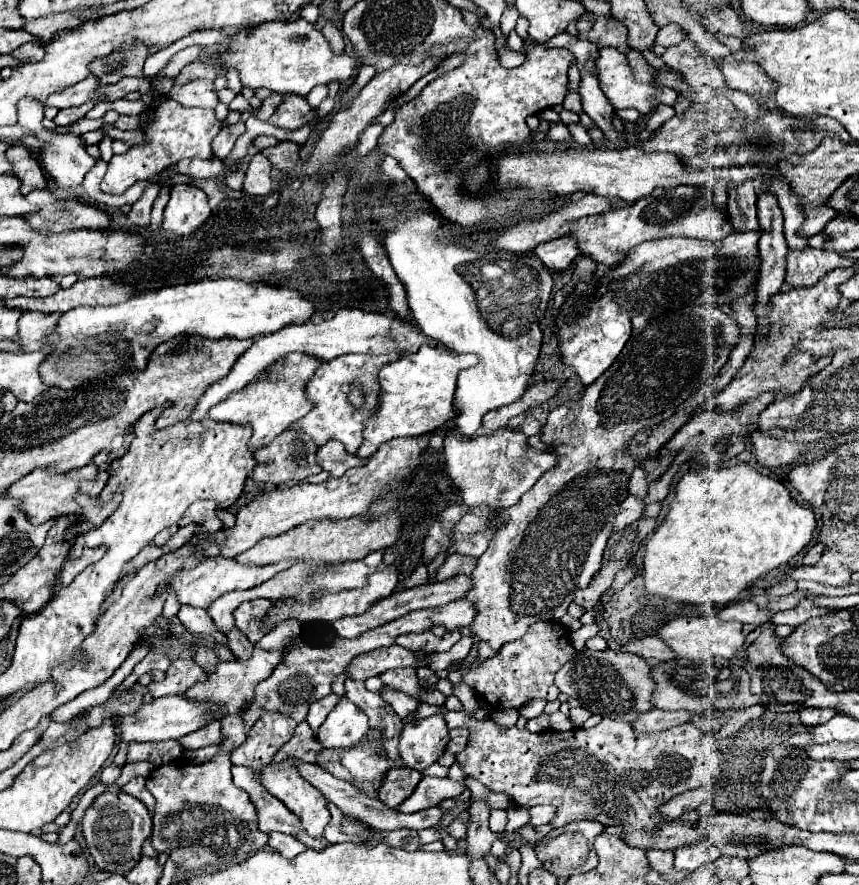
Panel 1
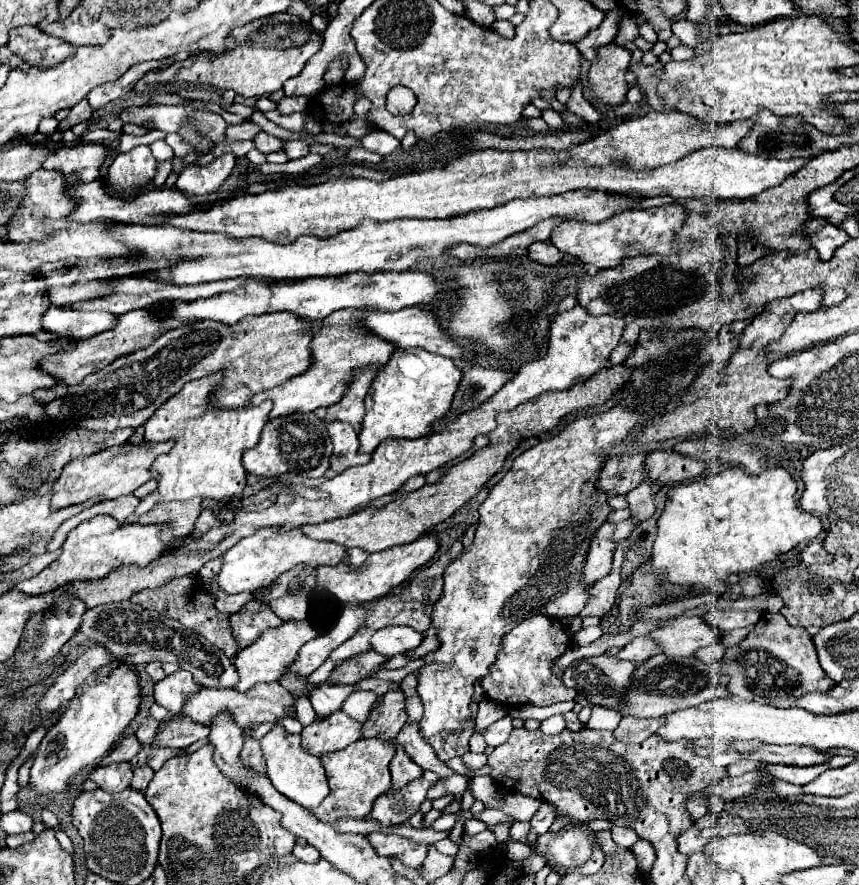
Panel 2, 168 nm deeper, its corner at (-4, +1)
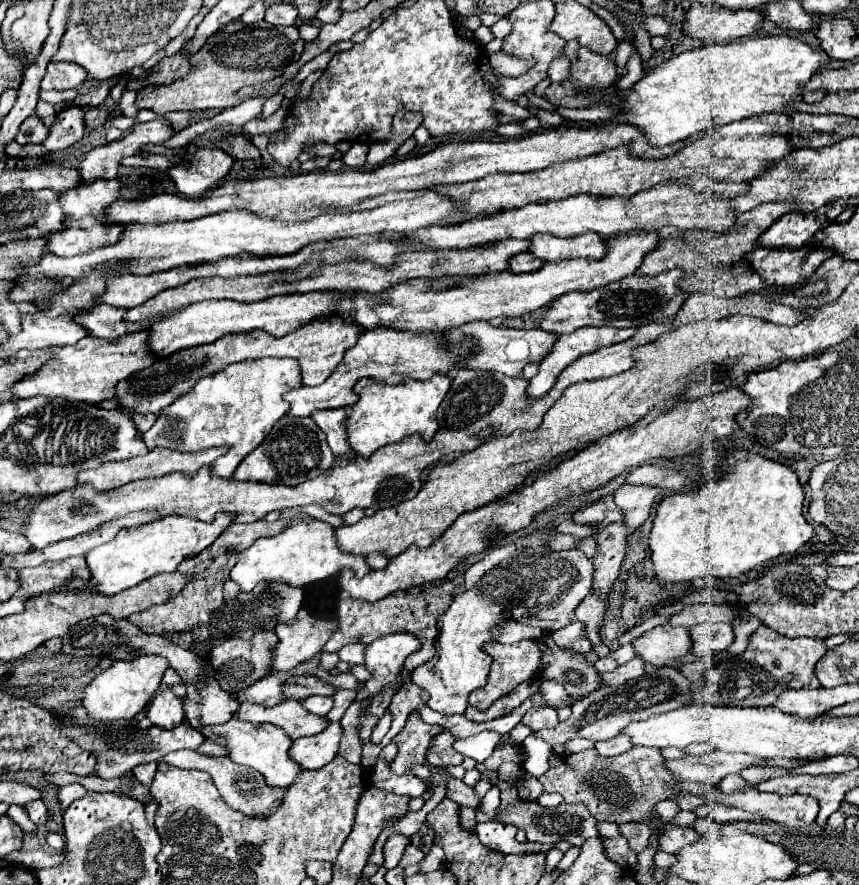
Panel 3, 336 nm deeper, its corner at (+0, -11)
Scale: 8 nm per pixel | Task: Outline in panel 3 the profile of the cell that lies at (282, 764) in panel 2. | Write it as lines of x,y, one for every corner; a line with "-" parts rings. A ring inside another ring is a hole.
231,718
227,724
213,726
211,730
213,730
213,734
223,736
227,740
225,750
233,762
251,766
253,770
261,772
265,776
267,784
271,784
271,786
289,788
293,784
295,776
301,772
301,766
297,762
293,762
287,754
287,750
291,748
289,736
285,736
285,732
273,724
253,724
253,722
241,722
237,718

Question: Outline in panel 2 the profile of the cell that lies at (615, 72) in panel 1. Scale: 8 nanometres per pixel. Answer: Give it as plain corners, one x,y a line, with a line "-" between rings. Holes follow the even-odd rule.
607,44
597,48
597,64
591,64
589,70
589,84
599,100
619,106
627,98
629,82
627,82
627,70
631,62
631,52
627,48

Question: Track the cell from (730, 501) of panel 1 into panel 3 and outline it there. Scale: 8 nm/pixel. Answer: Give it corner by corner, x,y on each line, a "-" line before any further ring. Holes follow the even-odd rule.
733,450
717,460
729,464
721,478
695,492
665,496
657,506
649,546
661,580
685,582
709,574
735,578
771,558
797,552
815,534
803,516
805,494
791,466
749,450

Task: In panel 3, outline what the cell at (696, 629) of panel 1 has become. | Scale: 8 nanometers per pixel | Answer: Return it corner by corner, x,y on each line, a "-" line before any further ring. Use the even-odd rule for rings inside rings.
663,624
635,638
633,646
641,660
661,668
691,650
691,636
681,626

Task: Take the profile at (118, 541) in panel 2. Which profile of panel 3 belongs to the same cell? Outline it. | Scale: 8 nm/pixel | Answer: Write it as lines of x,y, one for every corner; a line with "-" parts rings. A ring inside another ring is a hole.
219,512
213,522
201,522
181,516
165,516
163,520
145,524
143,528
127,528
121,530
111,542
97,546
95,550
87,552
87,564
91,570
91,580
81,582
79,578
73,578
71,584
67,584
63,590
75,590
75,588
97,588
97,592
113,596
121,590
127,590
147,578
153,578
161,572
175,572
177,566
189,558
197,556
201,550
211,546
217,536
235,520
237,514

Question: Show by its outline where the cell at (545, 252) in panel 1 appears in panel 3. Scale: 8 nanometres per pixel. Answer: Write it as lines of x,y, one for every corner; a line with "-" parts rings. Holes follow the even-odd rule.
519,252
515,256
511,256
509,260
509,270
515,274
523,274
523,272
535,272
543,266
543,260
539,260
537,256
531,256
529,252

